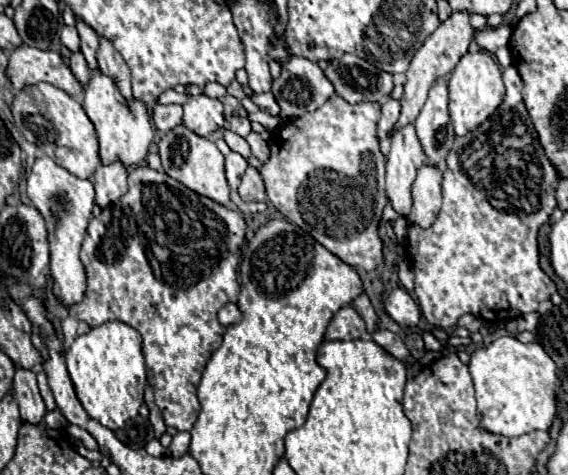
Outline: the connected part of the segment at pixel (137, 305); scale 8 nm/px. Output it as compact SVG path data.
M147 165L135 167L129 173L129 191L115 205L109 205L89 221L81 245L87 289L83 299L69 307L69 315L89 323L89 327L99 327L107 321L123 321L141 333L147 379L155 391L155 403L163 413L165 425L177 431L189 431L197 421L199 377L225 333L225 327L217 321L217 311L239 297L237 267L245 229L247 225L239 211L197 195L167 173Z

